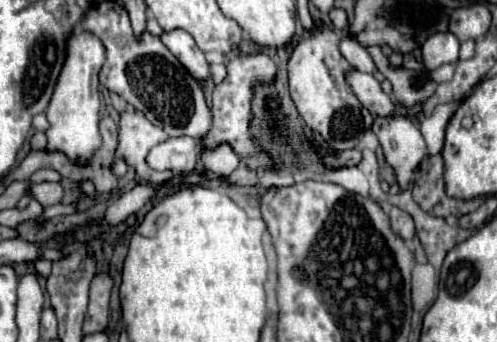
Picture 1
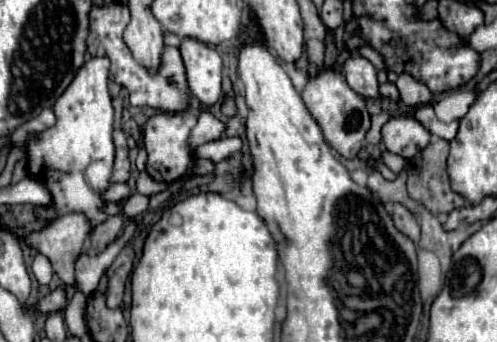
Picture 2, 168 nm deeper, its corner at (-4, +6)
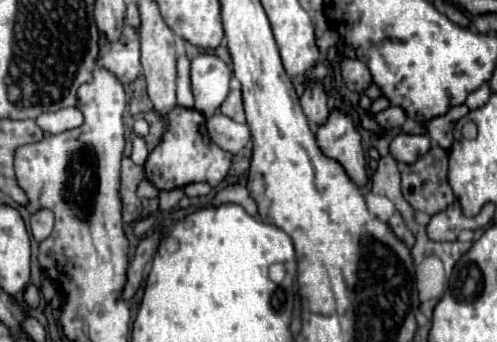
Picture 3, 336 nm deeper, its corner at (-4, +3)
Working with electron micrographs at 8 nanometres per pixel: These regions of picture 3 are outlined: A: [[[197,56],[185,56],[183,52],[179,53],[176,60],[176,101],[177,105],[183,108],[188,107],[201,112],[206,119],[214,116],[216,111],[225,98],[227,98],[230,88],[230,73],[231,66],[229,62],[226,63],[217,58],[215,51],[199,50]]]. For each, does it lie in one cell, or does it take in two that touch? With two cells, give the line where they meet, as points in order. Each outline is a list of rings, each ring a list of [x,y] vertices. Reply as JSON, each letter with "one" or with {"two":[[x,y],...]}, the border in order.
{"A":{"two":[[191,56],[189,59],[189,83],[194,106]]}}

